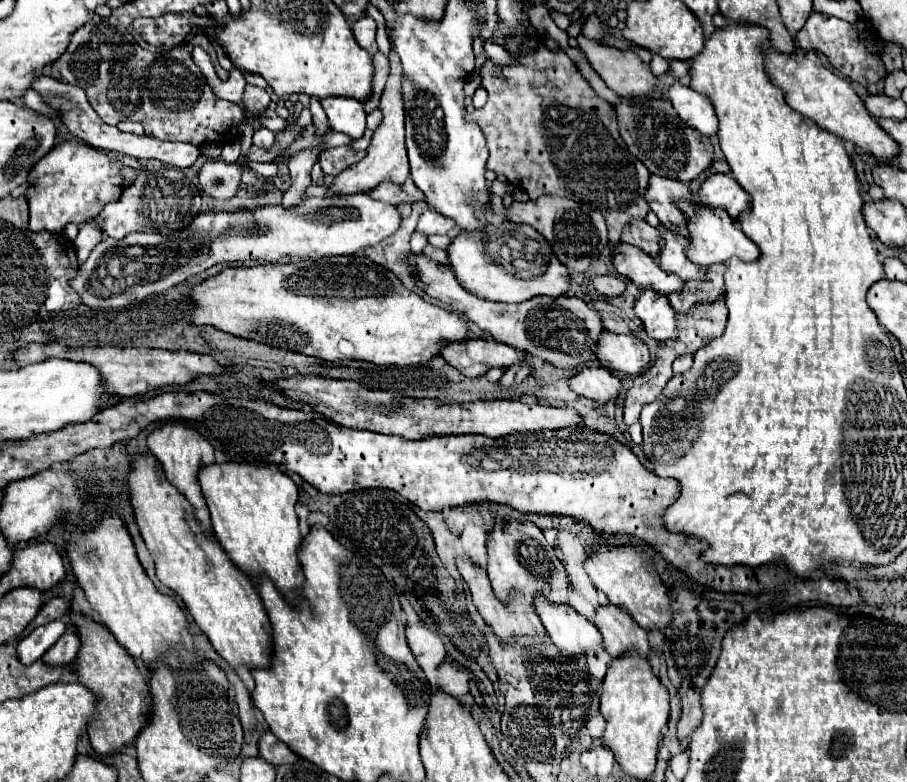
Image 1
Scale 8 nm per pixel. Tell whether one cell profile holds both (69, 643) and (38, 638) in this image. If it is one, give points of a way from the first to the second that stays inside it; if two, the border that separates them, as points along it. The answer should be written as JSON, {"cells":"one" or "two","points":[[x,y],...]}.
{"cells":"two","points":[[42,659],[43,655],[59,640],[59,637],[63,636],[63,633],[66,631],[66,624]]}

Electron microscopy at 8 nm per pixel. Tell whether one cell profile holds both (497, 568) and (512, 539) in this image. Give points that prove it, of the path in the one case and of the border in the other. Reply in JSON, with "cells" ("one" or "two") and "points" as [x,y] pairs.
{"cells":"one","points":[[493,565]]}

